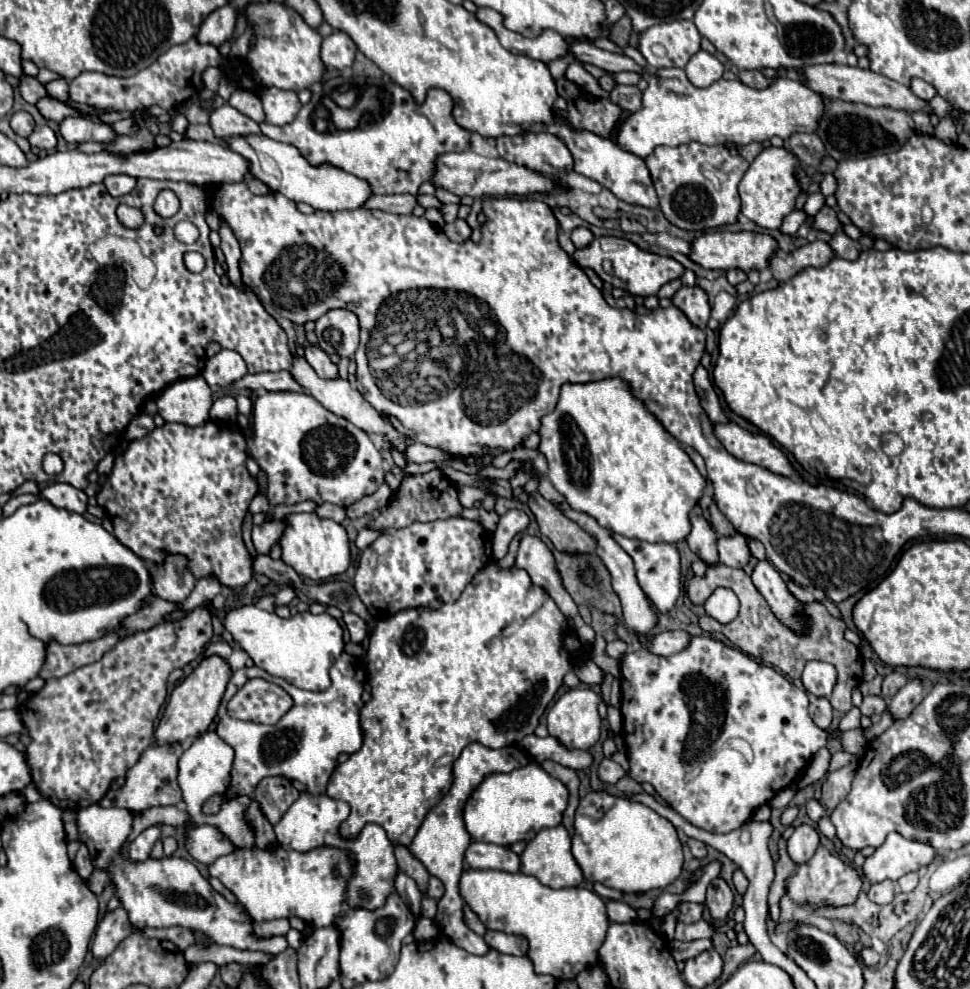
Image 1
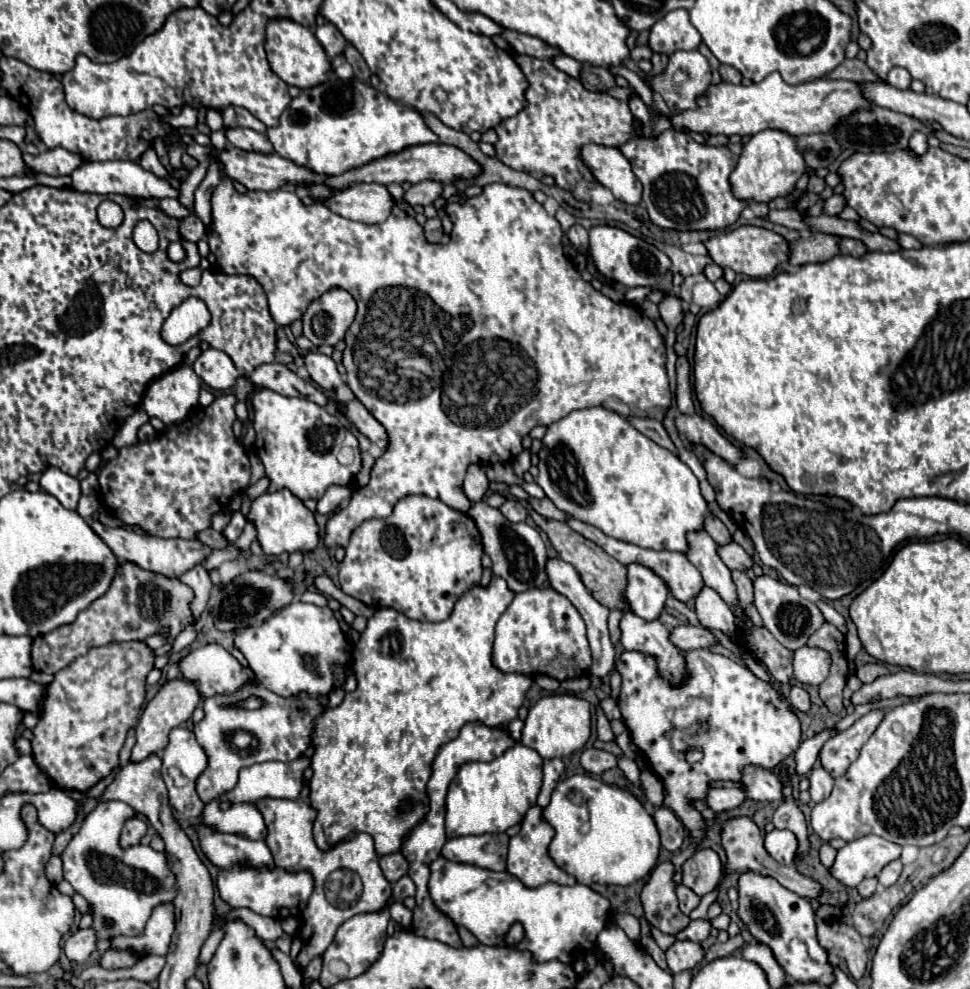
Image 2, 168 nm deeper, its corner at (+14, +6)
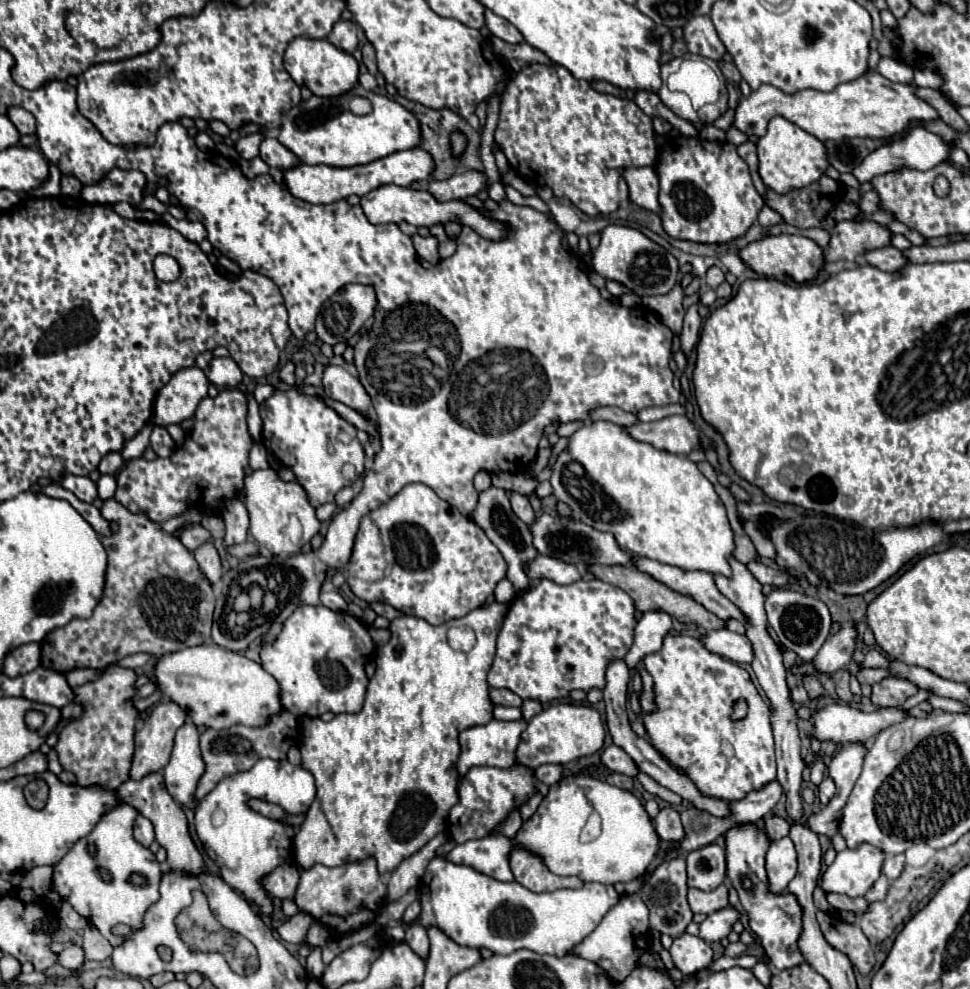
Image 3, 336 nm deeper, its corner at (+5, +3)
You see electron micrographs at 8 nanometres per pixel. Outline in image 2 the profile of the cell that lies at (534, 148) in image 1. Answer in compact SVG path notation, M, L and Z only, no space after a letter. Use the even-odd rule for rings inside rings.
M517 56L515 60L529 80L529 88L525 92L527 108L523 108L517 116L503 120L495 128L499 134L495 144L497 158L513 170L529 172L535 178L549 174L555 178L559 188L571 190L581 200L589 200L583 188L587 182L595 182L595 178L577 158L577 150L581 144L619 148L631 140L633 114L629 112L629 106L605 92L587 90L579 80L557 70L551 60L539 60L531 56Z

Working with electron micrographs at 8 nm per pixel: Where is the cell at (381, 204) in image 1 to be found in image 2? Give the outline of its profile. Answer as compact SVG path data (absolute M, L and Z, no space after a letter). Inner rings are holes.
M431 180L413 184L407 192L403 192L403 202L411 204L411 206L415 206L415 204L421 204L421 206L433 204L439 198L441 188L443 186L439 182L431 182Z

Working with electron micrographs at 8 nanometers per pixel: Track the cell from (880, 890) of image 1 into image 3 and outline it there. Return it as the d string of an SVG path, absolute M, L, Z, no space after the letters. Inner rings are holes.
M880 875L880 879L868 889L868 893L866 893L864 897L866 897L870 903L872 903L872 901L884 901L886 891L888 891L888 879L886 879L886 875Z

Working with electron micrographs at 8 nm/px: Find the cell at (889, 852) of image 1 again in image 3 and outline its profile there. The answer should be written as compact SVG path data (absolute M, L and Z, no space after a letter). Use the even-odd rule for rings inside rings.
M868 843L856 851L844 849L822 875L824 893L842 893L848 897L862 897L882 873L884 853Z

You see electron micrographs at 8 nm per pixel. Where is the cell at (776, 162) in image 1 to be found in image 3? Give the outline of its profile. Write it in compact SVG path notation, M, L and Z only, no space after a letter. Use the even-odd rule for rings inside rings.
M780 115L770 121L768 133L758 139L758 157L760 157L760 177L764 185L774 189L776 193L788 193L790 189L806 187L818 181L830 167L826 159L826 145Z

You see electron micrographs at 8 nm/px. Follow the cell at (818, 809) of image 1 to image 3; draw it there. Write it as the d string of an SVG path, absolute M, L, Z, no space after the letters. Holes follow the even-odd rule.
M668 635L662 649L644 659L644 667L654 681L656 703L656 711L644 715L648 741L672 765L680 767L702 795L736 801L754 789L762 789L768 781L776 777L770 707L756 691L746 669L730 659L710 653L698 639L686 635ZM738 699L744 699L748 705L748 713L744 719L732 719L732 707Z

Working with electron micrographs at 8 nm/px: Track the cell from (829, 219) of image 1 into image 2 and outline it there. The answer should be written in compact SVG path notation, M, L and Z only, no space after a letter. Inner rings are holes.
M833 194L831 198L825 200L823 212L825 212L825 214L831 214L831 216L837 216L837 214L843 210L843 206L845 206L845 198L843 198L841 194Z

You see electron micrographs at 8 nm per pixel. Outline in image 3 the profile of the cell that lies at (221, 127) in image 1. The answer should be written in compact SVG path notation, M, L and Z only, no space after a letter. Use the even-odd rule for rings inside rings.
M266 137L260 145L260 157L274 169L274 171L284 171L284 169L292 169L300 163L300 159L286 149L276 137Z

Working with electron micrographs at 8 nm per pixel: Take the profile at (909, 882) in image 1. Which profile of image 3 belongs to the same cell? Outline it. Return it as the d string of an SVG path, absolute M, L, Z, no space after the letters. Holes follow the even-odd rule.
M898 853L898 855L888 855L888 857L886 857L886 863L882 865L882 873L884 873L890 881L896 879L896 877L900 877L902 869L904 869L904 855L902 855L902 853Z

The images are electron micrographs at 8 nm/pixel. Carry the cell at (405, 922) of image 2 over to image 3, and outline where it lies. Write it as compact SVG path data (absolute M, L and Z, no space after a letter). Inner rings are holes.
M410 925L406 927L406 945L422 959L428 959L428 951L430 951L430 943L428 943L428 935L426 929L420 925Z

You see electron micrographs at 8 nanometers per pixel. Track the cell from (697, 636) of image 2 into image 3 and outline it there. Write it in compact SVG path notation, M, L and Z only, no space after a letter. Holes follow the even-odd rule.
M728 629L706 633L706 637L702 637L702 643L708 651L718 653L720 657L726 657L734 663L752 663L754 659L750 639L746 635L738 635Z

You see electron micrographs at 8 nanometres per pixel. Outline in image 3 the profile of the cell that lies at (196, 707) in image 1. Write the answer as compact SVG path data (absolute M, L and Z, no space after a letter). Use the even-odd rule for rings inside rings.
M168 701L156 705L144 725L134 733L134 757L130 767L132 779L142 779L150 771L162 771L170 761L174 733L186 721L186 711Z

